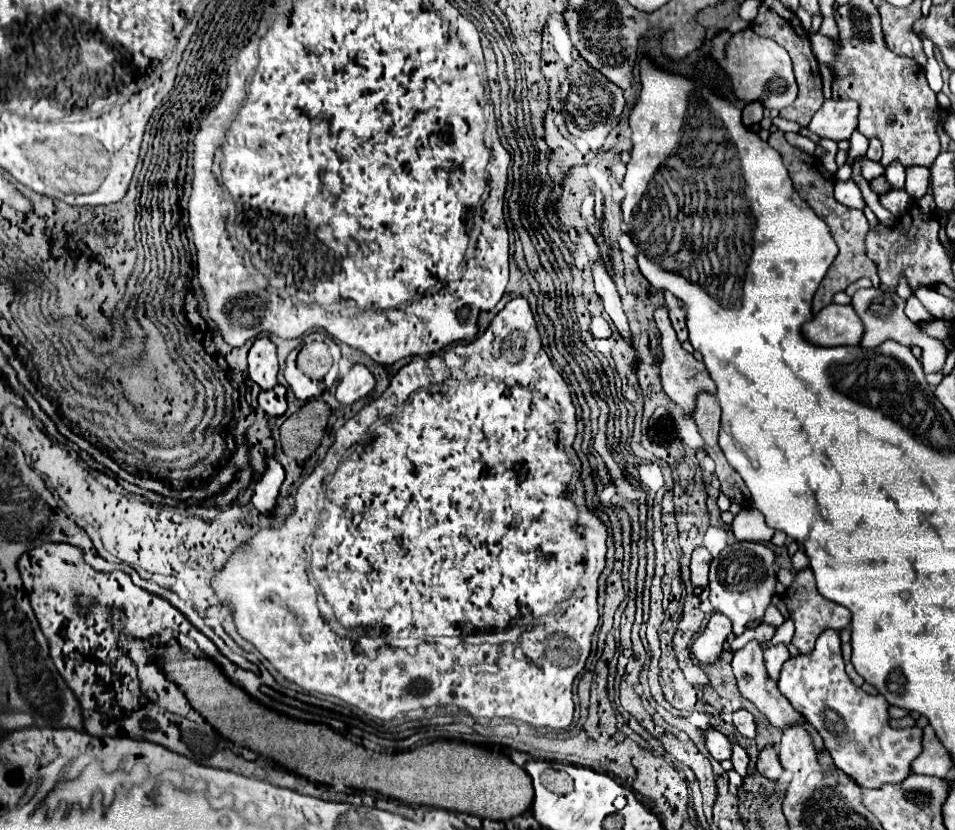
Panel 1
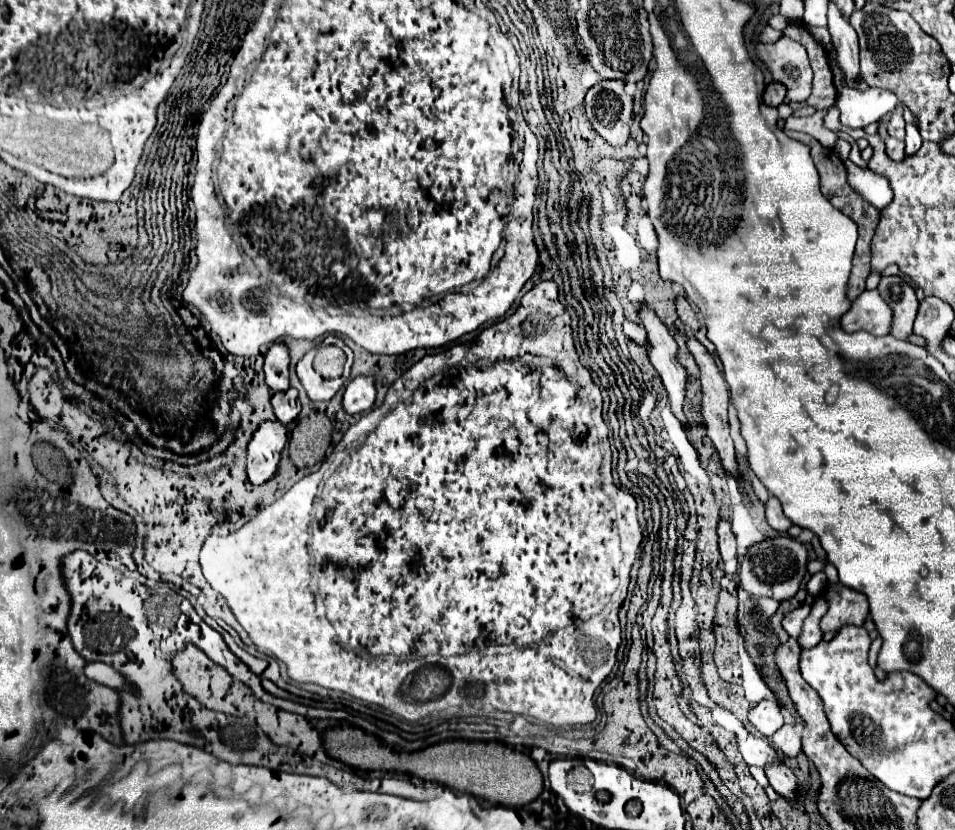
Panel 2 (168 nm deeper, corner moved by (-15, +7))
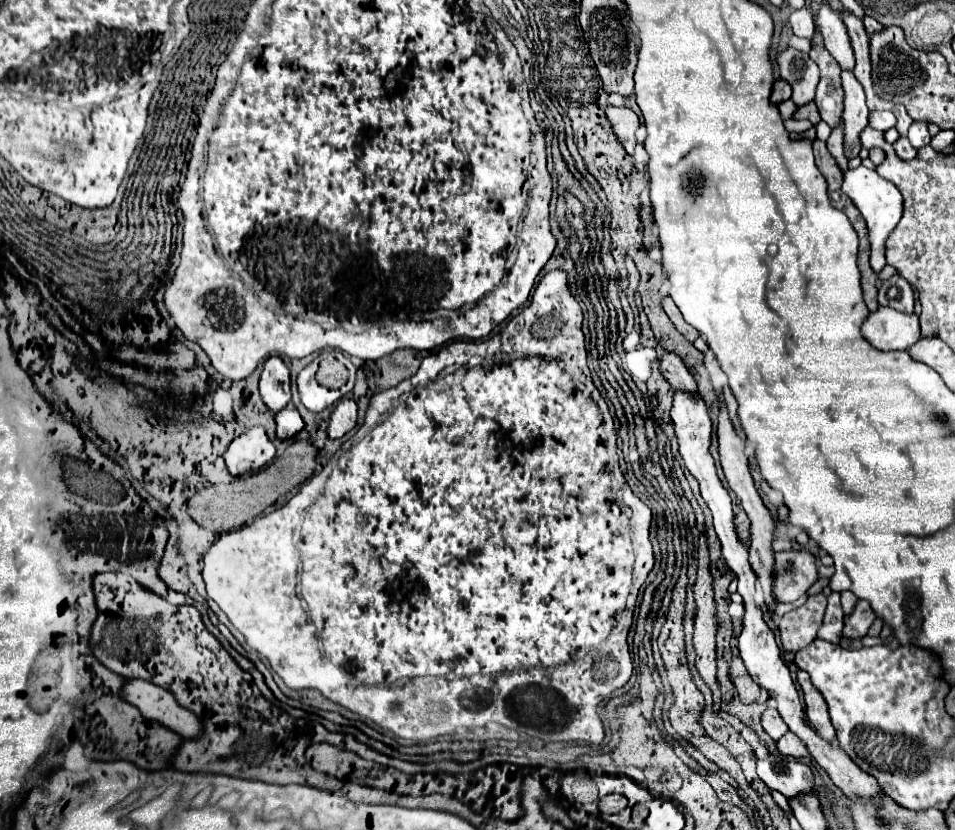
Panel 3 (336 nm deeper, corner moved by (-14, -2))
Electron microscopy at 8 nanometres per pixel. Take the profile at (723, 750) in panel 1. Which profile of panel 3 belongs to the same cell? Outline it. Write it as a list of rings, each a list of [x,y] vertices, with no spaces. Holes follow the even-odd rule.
[[[776,757],[758,761],[758,777],[774,791],[780,791],[788,799],[814,791],[814,773],[810,765],[794,757]]]

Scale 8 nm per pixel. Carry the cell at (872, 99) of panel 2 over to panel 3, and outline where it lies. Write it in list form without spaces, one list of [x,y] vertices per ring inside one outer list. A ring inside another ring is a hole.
[[[872,111],[870,125],[878,131],[888,131],[888,129],[896,127],[896,115],[892,111]]]

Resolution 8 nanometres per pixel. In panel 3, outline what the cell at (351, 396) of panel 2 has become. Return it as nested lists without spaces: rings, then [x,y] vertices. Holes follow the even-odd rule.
[[[342,399],[336,409],[330,415],[328,421],[328,437],[330,439],[340,439],[344,437],[350,429],[356,425],[356,403],[352,399]]]

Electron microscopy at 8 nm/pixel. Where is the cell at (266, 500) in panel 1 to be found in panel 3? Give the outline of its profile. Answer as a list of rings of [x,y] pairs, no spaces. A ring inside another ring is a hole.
[[[252,427],[228,445],[224,461],[230,475],[240,477],[260,471],[274,457],[274,453],[276,447],[270,443],[264,427]]]

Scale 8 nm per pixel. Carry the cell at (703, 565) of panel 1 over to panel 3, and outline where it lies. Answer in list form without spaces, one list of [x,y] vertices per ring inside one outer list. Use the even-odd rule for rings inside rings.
[[[742,509],[736,515],[736,531],[738,531],[738,537],[742,541],[748,541],[748,537],[750,537],[750,519],[748,519],[748,515]]]

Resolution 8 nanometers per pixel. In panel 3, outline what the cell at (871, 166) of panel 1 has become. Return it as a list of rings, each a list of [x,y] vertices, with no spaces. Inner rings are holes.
[[[900,137],[896,143],[894,143],[894,149],[896,149],[896,155],[900,159],[912,159],[918,151],[910,145],[910,141],[906,137]]]

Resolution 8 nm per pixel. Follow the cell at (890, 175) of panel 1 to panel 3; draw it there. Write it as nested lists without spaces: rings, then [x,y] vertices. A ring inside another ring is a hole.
[[[914,121],[914,123],[910,125],[910,129],[908,129],[908,139],[910,139],[910,143],[912,143],[916,149],[928,145],[930,139],[932,139],[932,137],[930,137],[930,131],[928,131],[928,123],[926,123],[926,121]]]

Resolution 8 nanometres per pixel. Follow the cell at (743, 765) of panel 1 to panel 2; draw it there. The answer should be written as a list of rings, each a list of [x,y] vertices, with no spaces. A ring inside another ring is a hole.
[[[773,762],[771,766],[765,768],[765,776],[777,794],[793,800],[795,790],[797,790],[797,780],[795,780],[791,768],[787,768],[783,762]]]

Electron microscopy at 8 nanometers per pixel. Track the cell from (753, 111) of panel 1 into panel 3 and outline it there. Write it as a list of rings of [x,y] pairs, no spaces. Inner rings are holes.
[[[784,79],[774,81],[774,89],[772,89],[772,97],[770,97],[774,103],[786,101],[786,99],[790,99],[790,95],[792,95],[792,87],[788,81],[784,81]]]

